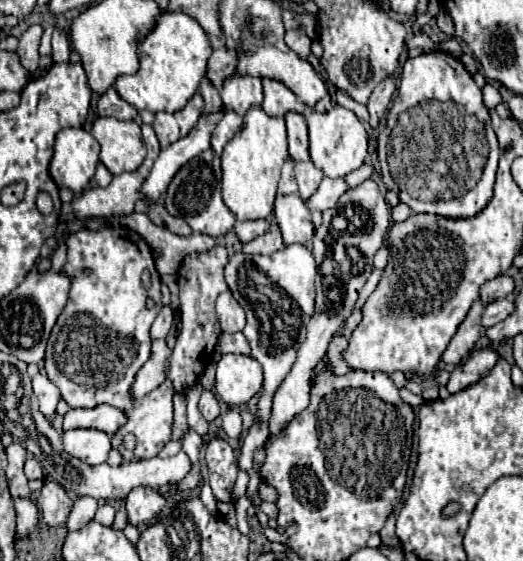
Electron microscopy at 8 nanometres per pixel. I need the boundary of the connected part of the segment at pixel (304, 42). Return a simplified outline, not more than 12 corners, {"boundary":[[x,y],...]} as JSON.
{"boundary":[[288,29],[286,45],[308,59],[310,37],[304,29]]}

